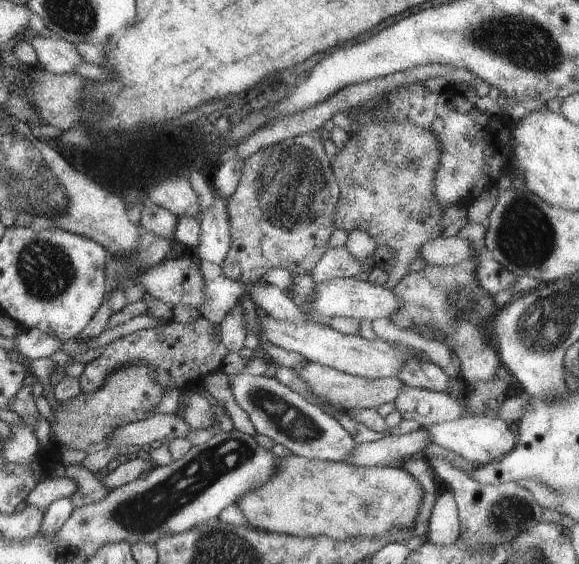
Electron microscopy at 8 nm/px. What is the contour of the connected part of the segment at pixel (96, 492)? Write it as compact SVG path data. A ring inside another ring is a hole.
M80 464L69 467L70 471L65 474L66 477L74 480L77 486L76 492L71 496L73 510L96 504L112 492L112 488L108 488L99 482L96 474L90 472L88 468L81 470L81 466Z

